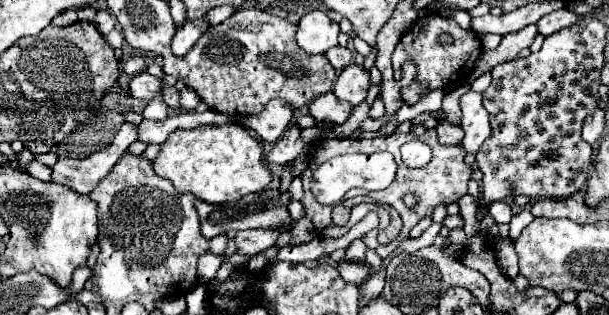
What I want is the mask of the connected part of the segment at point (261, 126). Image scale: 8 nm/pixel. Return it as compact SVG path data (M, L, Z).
M271 100L271 104L263 108L263 112L253 116L241 116L235 120L239 120L245 128L255 130L264 141L276 142L283 135L293 112L294 108L289 102Z

